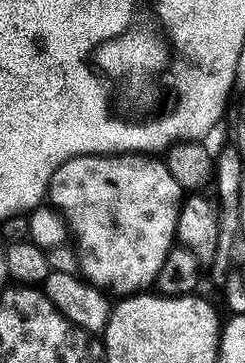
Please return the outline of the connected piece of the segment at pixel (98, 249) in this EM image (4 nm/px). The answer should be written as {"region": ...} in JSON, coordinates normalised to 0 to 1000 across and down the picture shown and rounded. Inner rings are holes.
{"region":[[[490,419],[482,424],[335,424],[310,435],[265,441],[265,452],[237,457],[216,474],[208,501],[192,510],[192,545],[204,565],[253,590],[273,612],[273,631],[286,653],[306,656],[306,678],[322,686],[322,736],[318,752],[351,766],[359,777],[408,793],[457,788],[473,799],[473,813],[531,815],[555,804],[584,804],[629,780],[641,749],[657,749],[657,727],[673,727],[673,705],[706,683],[718,664],[714,609],[731,603],[731,570],[755,543],[755,523],[731,512],[722,496],[694,479],[678,444],[649,446],[633,430],[588,430],[567,419]]]}

